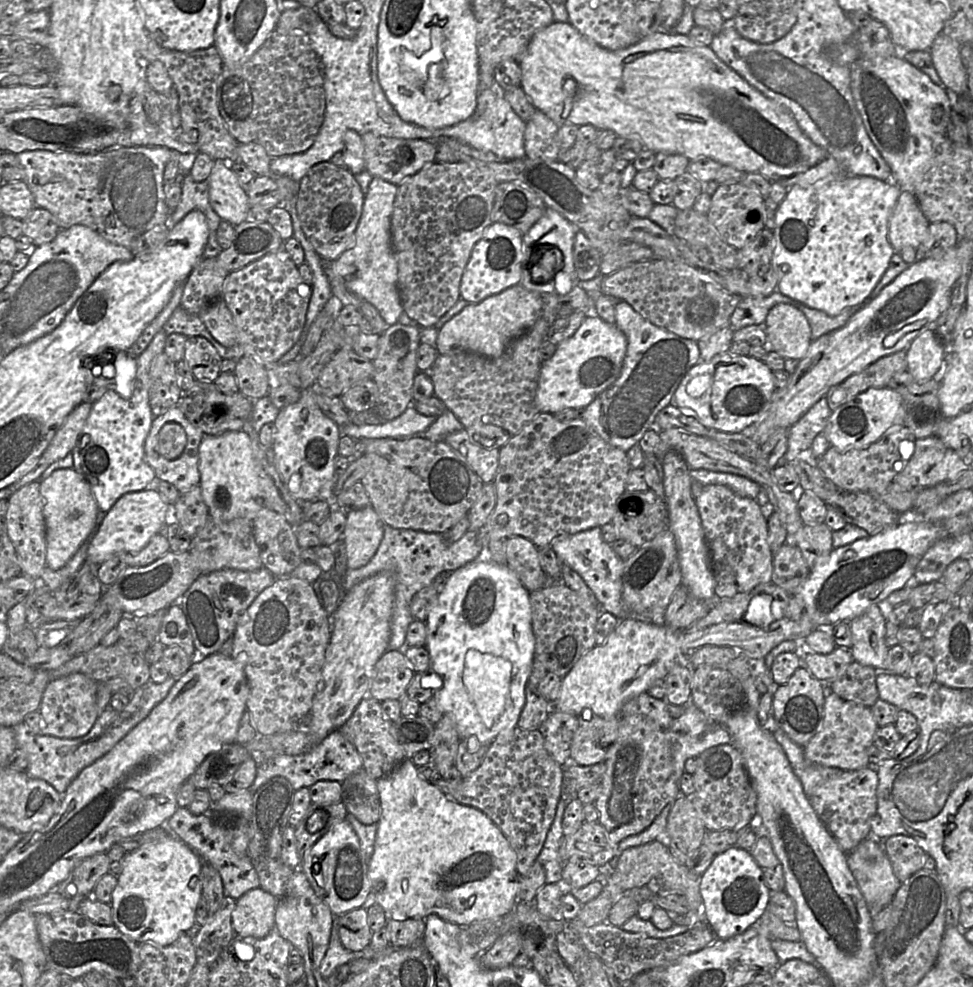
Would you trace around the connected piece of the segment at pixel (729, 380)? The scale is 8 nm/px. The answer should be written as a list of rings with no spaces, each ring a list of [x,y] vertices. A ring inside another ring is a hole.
[[[725,352],[693,366],[675,391],[673,403],[711,430],[741,433],[768,411],[775,390],[773,371],[763,361]]]

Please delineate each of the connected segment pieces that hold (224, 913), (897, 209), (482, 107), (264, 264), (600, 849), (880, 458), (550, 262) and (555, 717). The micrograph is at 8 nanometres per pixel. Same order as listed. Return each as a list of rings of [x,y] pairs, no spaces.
[[[224,896],[218,910],[207,916],[205,923],[192,938],[196,962],[211,967],[221,951],[230,943],[234,937],[231,914],[235,905],[236,900],[233,897]]]
[[[902,191],[893,209],[889,221],[889,241],[895,251],[900,253],[904,248],[918,248],[923,243],[930,222],[922,212],[912,191]]]
[[[479,82],[476,111],[471,117],[463,122],[450,127],[440,128],[440,136],[457,139],[458,141],[465,143],[478,151],[493,153],[498,158],[504,160],[513,160],[525,157],[524,132],[526,123],[516,115],[510,104],[505,100],[503,93],[504,91],[498,90],[495,85],[489,89],[480,89]]]
[[[284,248],[271,252],[247,266],[229,273],[223,285],[223,299],[233,315],[238,331],[238,348],[271,365],[277,362],[299,340],[306,321],[306,313],[312,287],[303,282],[298,266],[292,261]]]
[[[597,821],[593,823],[583,822],[581,827],[572,835],[563,837],[560,848],[560,856],[563,862],[573,857],[581,858],[590,863],[602,867],[618,854],[618,844],[611,842],[604,827]]]
[[[895,424],[876,442],[864,448],[839,450],[831,446],[817,458],[816,466],[841,490],[882,494],[912,457],[915,440],[916,437],[905,425]]]
[[[552,247],[550,250],[544,251],[544,257],[538,260],[536,256],[540,251],[536,251],[530,258],[531,262],[531,279],[536,282],[535,285],[539,287],[539,294],[553,294],[556,287],[549,281],[554,275],[561,270],[563,266],[563,255],[557,248]]]
[[[550,710],[549,716],[538,731],[542,733],[549,756],[563,766],[570,756],[570,747],[577,730],[579,717]]]

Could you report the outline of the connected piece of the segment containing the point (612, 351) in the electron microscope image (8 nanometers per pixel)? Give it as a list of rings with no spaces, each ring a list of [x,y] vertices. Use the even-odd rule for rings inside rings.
[[[586,316],[576,332],[560,342],[553,356],[541,363],[535,397],[539,412],[554,414],[567,408],[584,409],[618,378],[626,349],[626,336],[616,324],[609,324],[598,316]]]

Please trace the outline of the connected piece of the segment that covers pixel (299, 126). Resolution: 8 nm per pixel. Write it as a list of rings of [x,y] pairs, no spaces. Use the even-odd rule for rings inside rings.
[[[277,28],[247,61],[236,68],[223,66],[217,91],[218,107],[231,136],[239,144],[257,143],[271,158],[309,149],[323,124],[326,94],[321,63],[307,34],[287,33]]]

